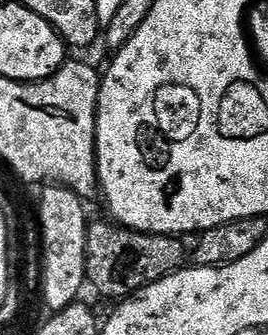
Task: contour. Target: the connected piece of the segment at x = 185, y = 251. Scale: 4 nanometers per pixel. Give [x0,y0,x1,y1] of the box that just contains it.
[86,221,189,298]

